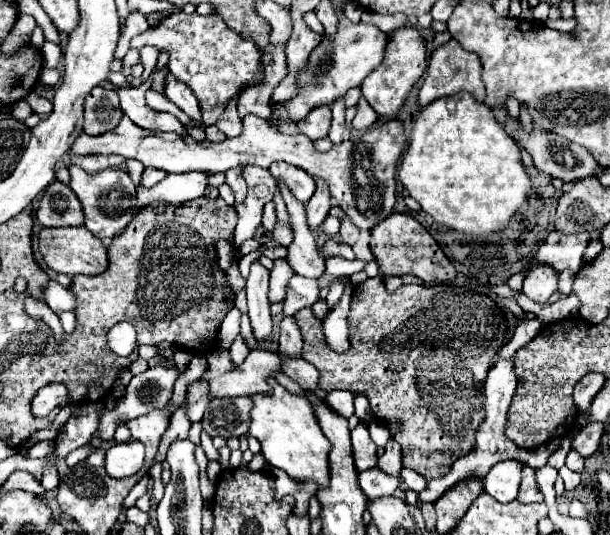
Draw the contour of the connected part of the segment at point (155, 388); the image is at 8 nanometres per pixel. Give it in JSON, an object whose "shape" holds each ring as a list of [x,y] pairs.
{"shape":[[[149,367],[147,371],[135,375],[129,385],[125,387],[125,399],[119,399],[117,401],[117,409],[115,411],[103,411],[101,419],[99,419],[99,431],[101,431],[101,437],[105,441],[113,439],[113,433],[115,433],[115,427],[119,423],[127,423],[129,419],[135,419],[135,417],[141,417],[141,415],[147,415],[151,411],[157,411],[157,409],[165,409],[171,401],[171,395],[173,395],[173,383],[177,379],[177,371],[173,367]]]}

